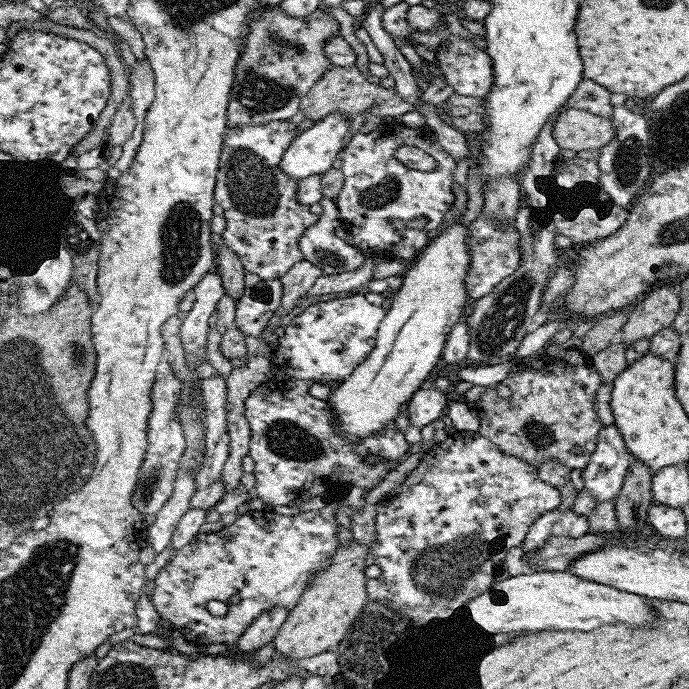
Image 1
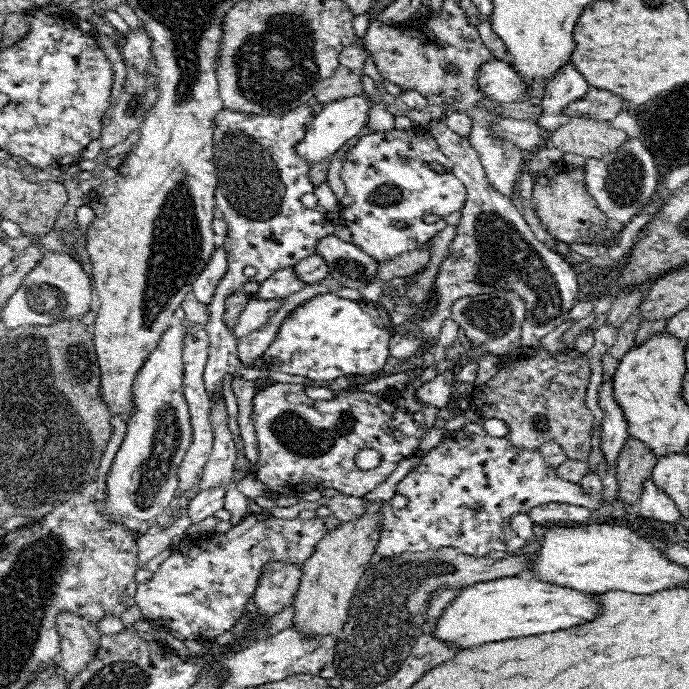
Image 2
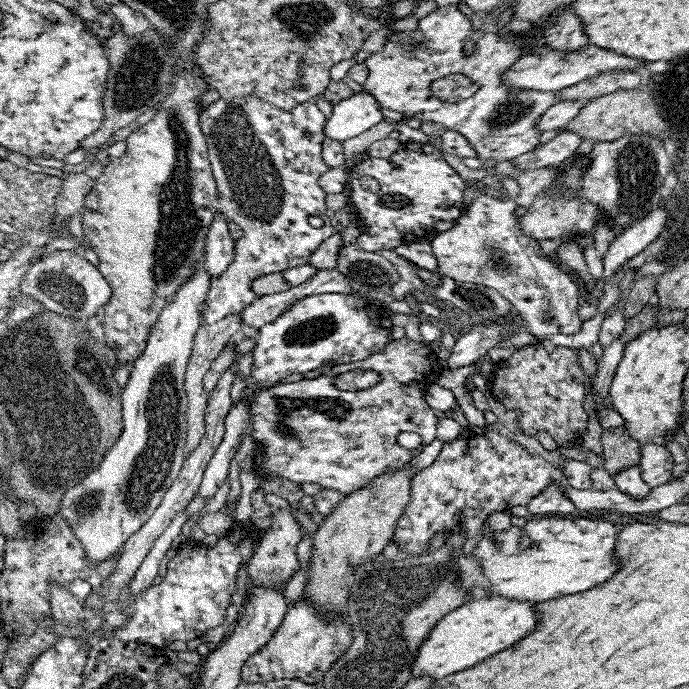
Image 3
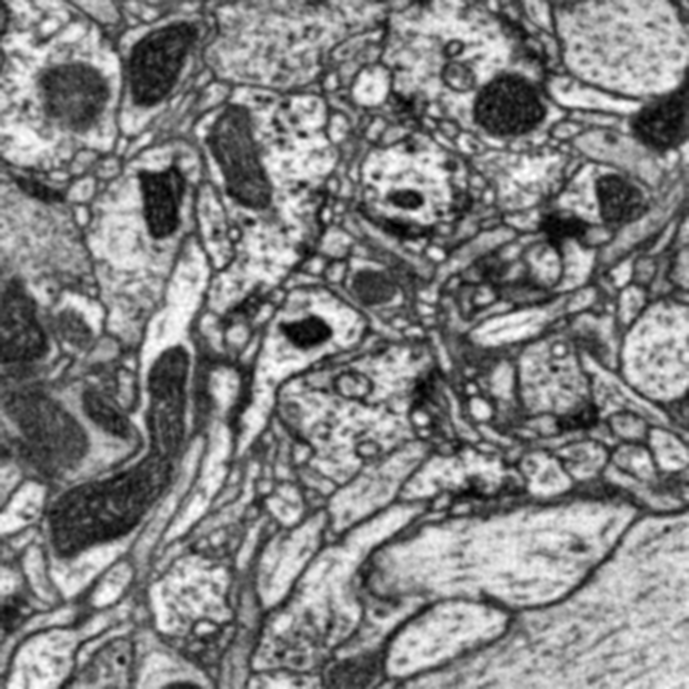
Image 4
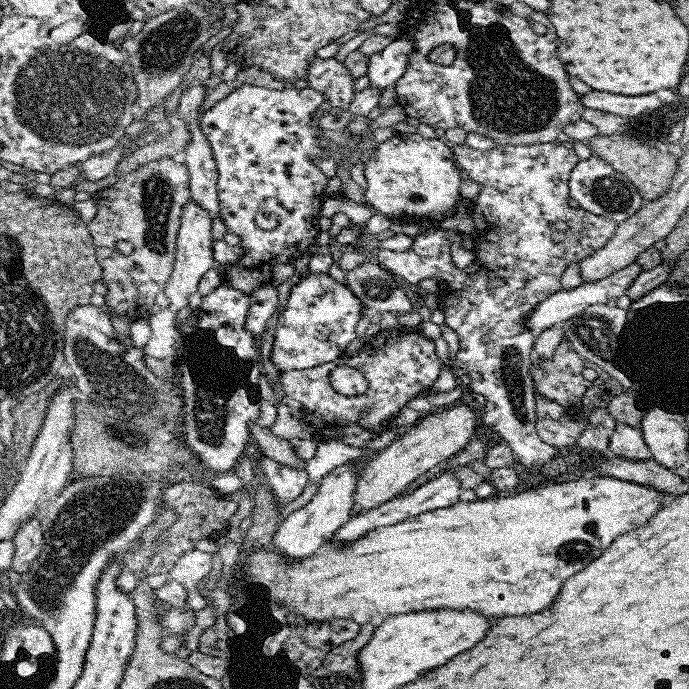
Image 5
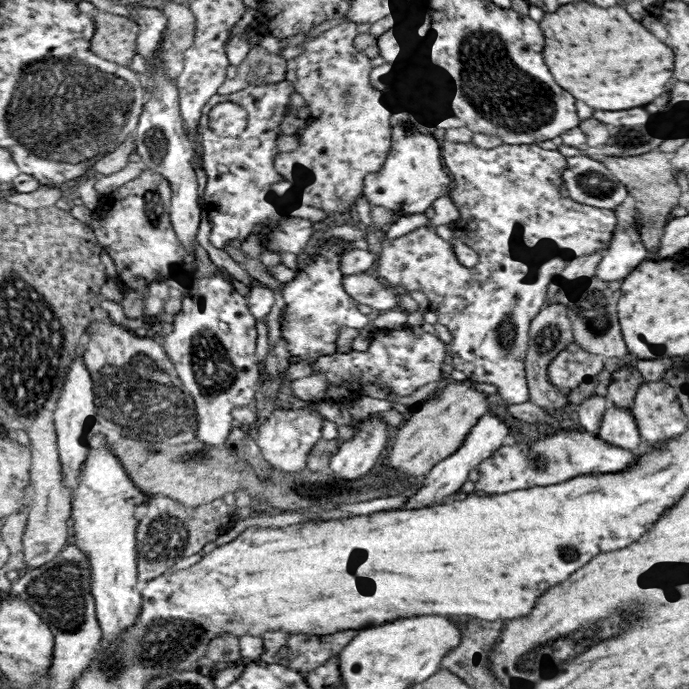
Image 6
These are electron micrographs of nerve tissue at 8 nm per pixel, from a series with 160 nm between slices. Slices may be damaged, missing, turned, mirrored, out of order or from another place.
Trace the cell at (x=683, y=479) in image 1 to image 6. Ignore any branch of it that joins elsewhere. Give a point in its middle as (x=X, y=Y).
(x=656, y=407)

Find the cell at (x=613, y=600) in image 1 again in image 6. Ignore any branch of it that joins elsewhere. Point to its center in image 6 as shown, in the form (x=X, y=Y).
(x=381, y=661)

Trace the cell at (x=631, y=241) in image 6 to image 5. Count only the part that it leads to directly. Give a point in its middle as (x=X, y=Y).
(x=565, y=304)

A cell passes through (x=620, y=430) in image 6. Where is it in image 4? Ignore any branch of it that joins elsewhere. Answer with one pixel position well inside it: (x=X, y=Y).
(x=634, y=458)

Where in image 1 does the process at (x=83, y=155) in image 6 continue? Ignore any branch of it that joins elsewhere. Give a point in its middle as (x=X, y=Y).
(x=48, y=91)

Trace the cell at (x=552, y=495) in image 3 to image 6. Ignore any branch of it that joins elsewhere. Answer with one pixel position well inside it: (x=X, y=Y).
(x=511, y=211)

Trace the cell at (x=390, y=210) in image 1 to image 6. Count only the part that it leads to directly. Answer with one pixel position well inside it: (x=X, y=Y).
(x=412, y=179)

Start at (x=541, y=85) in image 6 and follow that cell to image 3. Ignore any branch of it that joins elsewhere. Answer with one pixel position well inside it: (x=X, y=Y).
(x=399, y=79)

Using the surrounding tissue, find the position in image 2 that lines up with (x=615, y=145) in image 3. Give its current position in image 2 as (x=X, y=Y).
(x=600, y=167)

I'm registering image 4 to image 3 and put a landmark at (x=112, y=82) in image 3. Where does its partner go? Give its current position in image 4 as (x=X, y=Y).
(x=121, y=87)

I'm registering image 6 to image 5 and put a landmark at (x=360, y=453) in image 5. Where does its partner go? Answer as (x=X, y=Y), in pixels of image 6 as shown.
(x=362, y=448)

